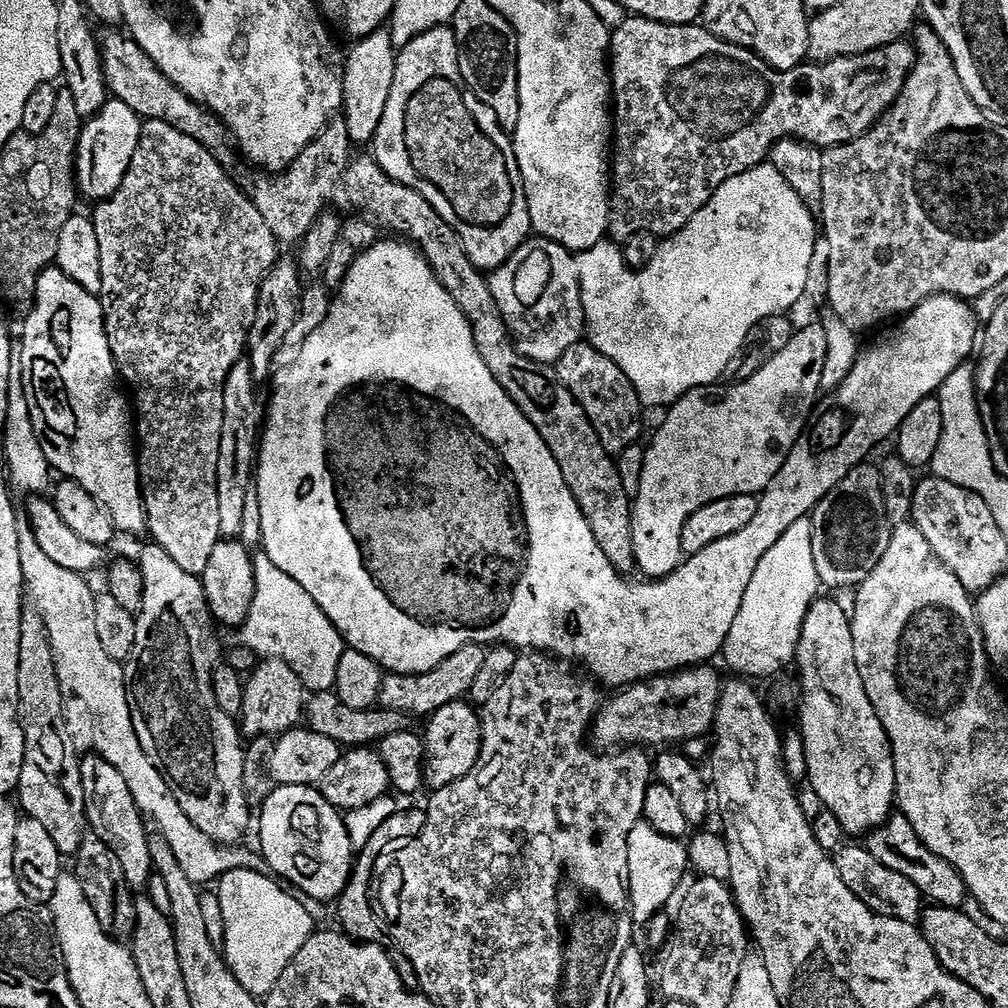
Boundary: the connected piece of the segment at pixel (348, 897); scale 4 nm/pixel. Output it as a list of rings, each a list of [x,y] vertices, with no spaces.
[[[416,808],[410,809],[409,812],[397,810],[390,818],[386,818],[386,822],[382,822],[382,826],[378,826],[378,830],[374,830],[370,842],[366,842],[366,846],[359,849],[354,860],[352,877],[348,879],[346,890],[335,905],[335,908],[337,907],[336,912],[340,915],[341,925],[339,924],[339,927],[345,936],[351,936],[352,939],[359,940],[362,944],[375,944],[385,939],[386,933],[380,927],[380,917],[376,915],[376,904],[374,903],[374,877],[377,875],[376,863],[380,859],[383,861],[398,850],[402,850],[414,843],[422,834],[427,821],[427,811],[420,809],[419,812]]]

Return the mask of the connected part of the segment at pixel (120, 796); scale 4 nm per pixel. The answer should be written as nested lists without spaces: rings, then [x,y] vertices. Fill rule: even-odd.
[[[85,756],[88,757],[80,760],[80,773],[87,827],[98,838],[102,838],[102,842],[106,842],[110,850],[114,850],[118,862],[122,862],[122,870],[126,870],[128,887],[133,890],[144,888],[148,884],[148,879],[153,879],[154,876],[150,858],[150,831],[148,832],[146,817],[137,806],[134,794],[130,794],[126,778],[122,778],[122,774],[118,774],[118,770],[114,770],[114,766],[110,766],[110,762],[106,762],[101,756]]]

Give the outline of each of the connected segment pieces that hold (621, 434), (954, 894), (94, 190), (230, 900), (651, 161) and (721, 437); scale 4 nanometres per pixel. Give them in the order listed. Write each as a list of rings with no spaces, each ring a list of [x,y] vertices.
[[[581,342],[570,346],[566,354],[554,366],[556,376],[564,383],[566,390],[586,410],[589,422],[594,426],[602,446],[610,454],[619,454],[630,445],[637,443],[640,436],[640,412],[642,405],[630,378],[606,354],[602,354],[594,345]]]
[[[902,814],[889,816],[881,828],[867,833],[866,847],[870,855],[882,862],[882,866],[890,866],[890,870],[910,878],[910,882],[918,886],[921,897],[928,899],[929,896],[933,905],[963,909],[965,900],[969,899],[968,887],[958,870],[954,870],[950,862],[938,858],[938,854],[931,852],[918,838],[914,826],[910,826],[910,822]]]
[[[110,98],[102,110],[83,125],[80,146],[76,151],[76,183],[81,197],[95,202],[111,200],[128,173],[130,162],[144,132],[142,118],[126,106],[126,102]]]
[[[236,868],[221,878],[218,887],[222,922],[226,922],[222,945],[224,958],[243,988],[257,998],[267,997],[277,985],[282,971],[286,970],[314,931],[312,916],[307,908],[309,905],[293,895],[283,883],[268,876],[251,872],[248,868]]]
[[[632,16],[619,24],[610,36],[610,71],[612,74],[612,90],[614,93],[614,159],[610,164],[610,195],[612,209],[608,219],[608,236],[613,241],[625,242],[632,235],[650,231],[657,238],[667,238],[680,232],[710,202],[710,198],[730,178],[748,172],[771,157],[772,148],[778,140],[795,138],[805,144],[812,144],[821,150],[837,148],[840,144],[850,144],[860,136],[865,136],[873,128],[877,120],[890,111],[894,102],[902,94],[906,82],[916,65],[915,47],[907,39],[899,39],[890,45],[874,49],[872,52],[858,56],[841,56],[827,60],[825,63],[805,62],[789,72],[778,72],[771,68],[762,57],[750,48],[726,42],[718,38],[707,27],[694,24],[663,24],[647,20],[644,16]]]
[[[812,322],[812,325],[809,328],[804,328],[801,330],[793,331],[792,337],[790,338],[790,343],[786,346],[786,350],[782,350],[782,354],[778,354],[774,358],[770,358],[770,362],[766,362],[766,366],[762,366],[762,370],[758,370],[758,374],[754,374],[752,379],[747,382],[736,382],[731,386],[733,388],[720,388],[720,387],[706,387],[706,388],[696,388],[692,392],[687,392],[682,399],[676,401],[675,404],[671,405],[667,409],[668,417],[664,420],[664,425],[661,426],[660,429],[656,432],[656,437],[652,440],[652,448],[651,446],[647,449],[645,454],[645,464],[644,469],[640,474],[640,488],[637,490],[634,495],[634,503],[632,506],[632,529],[634,530],[634,558],[636,559],[636,567],[642,573],[645,572],[645,577],[651,578],[653,581],[662,580],[672,575],[673,572],[676,571],[677,568],[680,567],[682,561],[685,559],[684,551],[682,550],[682,530],[686,526],[686,522],[689,518],[693,516],[698,510],[702,510],[702,506],[706,506],[707,504],[713,504],[716,500],[721,500],[722,498],[730,498],[731,496],[756,496],[757,494],[763,493],[768,487],[772,485],[772,479],[776,477],[777,474],[782,470],[782,466],[786,462],[786,458],[790,454],[790,450],[794,450],[794,446],[798,442],[798,438],[802,435],[803,432],[806,431],[810,421],[813,419],[814,413],[818,408],[818,401],[821,399],[820,392],[822,393],[822,389],[824,388],[824,383],[822,382],[822,372],[824,367],[826,366],[826,332],[824,327],[822,327],[819,322]]]

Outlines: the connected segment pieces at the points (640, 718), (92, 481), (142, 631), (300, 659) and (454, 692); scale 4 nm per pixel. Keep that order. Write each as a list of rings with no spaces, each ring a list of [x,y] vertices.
[[[712,666],[686,668],[683,672],[633,684],[627,690],[613,695],[616,697],[601,707],[594,721],[594,736],[604,744],[624,744],[620,746],[649,746],[648,744],[660,743],[664,743],[664,746],[676,746],[686,740],[699,740],[713,731],[723,692],[722,679],[720,680]]]
[[[59,266],[47,268],[38,278],[36,287],[36,305],[32,308],[24,324],[24,345],[18,348],[18,363],[22,370],[22,382],[26,390],[26,402],[30,406],[30,418],[34,422],[34,430],[40,435],[44,445],[44,453],[48,459],[49,469],[56,468],[61,473],[61,477],[78,482],[82,490],[89,491],[90,495],[104,507],[110,514],[110,518],[116,523],[117,533],[124,534],[129,532],[132,536],[145,535],[148,532],[148,515],[144,509],[144,493],[140,486],[140,461],[138,459],[138,448],[134,443],[134,416],[130,411],[130,404],[124,401],[122,393],[116,389],[118,385],[118,373],[116,363],[110,350],[108,341],[108,331],[104,329],[104,311],[100,305],[99,299],[93,293],[82,290],[78,282],[74,282],[69,276],[60,269]]]
[[[148,542],[148,545],[145,546],[144,553],[140,558],[138,557],[138,565],[145,582],[145,596],[142,598],[140,612],[135,613],[136,637],[134,638],[132,660],[134,665],[136,664],[136,669],[130,672],[128,685],[128,701],[134,722],[134,734],[138,734],[138,742],[142,746],[146,758],[168,781],[173,796],[178,798],[178,806],[182,806],[182,814],[186,814],[186,818],[190,818],[190,822],[194,822],[194,826],[198,826],[198,830],[202,830],[202,834],[206,834],[206,838],[210,838],[215,844],[221,846],[236,844],[248,832],[248,815],[250,815],[250,809],[246,802],[246,790],[242,784],[242,766],[244,765],[246,744],[242,739],[242,732],[237,721],[225,714],[222,706],[218,706],[218,698],[214,698],[212,676],[221,663],[222,657],[220,657],[220,640],[216,637],[218,628],[212,619],[212,611],[204,593],[204,581],[194,574],[186,574],[186,570],[182,570],[182,566],[178,566],[178,562],[174,562],[174,558],[170,558],[170,554],[166,554],[166,550],[159,548],[155,542]]]
[[[263,550],[255,553],[254,563],[256,594],[246,622],[238,629],[241,642],[253,652],[249,652],[253,657],[286,662],[309,693],[333,691],[338,678],[338,662],[342,662],[346,650],[343,636],[334,622],[326,618],[318,602],[314,602],[290,574],[278,570]]]
[[[471,644],[460,648],[453,656],[444,660],[440,667],[422,676],[385,675],[379,707],[386,708],[389,712],[403,712],[409,717],[431,717],[439,708],[452,704],[455,700],[464,700],[469,695],[478,672],[482,670],[484,653],[485,649],[481,645]]]

